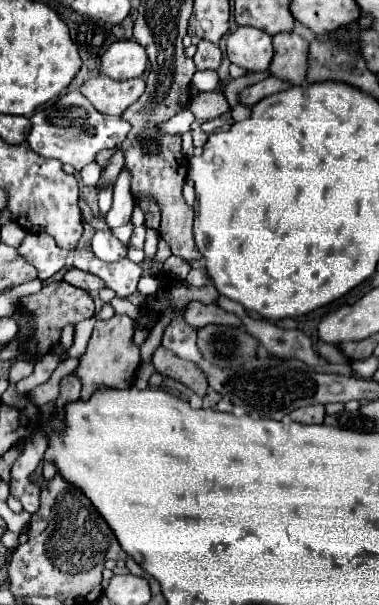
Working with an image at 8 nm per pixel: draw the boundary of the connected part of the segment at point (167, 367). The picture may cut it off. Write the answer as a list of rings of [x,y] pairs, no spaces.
[[[162,346],[156,348],[156,352],[152,356],[152,364],[154,364],[156,372],[182,382],[184,386],[194,390],[198,396],[206,394],[206,388],[208,388],[206,374],[196,364],[178,358],[176,354],[172,354],[170,350],[166,350]]]

